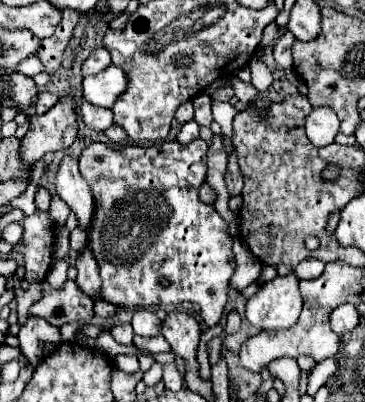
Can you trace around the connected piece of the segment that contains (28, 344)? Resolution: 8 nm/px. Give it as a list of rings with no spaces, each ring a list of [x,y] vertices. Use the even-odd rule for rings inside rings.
[[[29,316],[27,322],[21,326],[17,338],[21,342],[19,344],[21,354],[33,366],[37,366],[37,362],[43,356],[41,344],[57,346],[61,342],[61,332],[59,332],[59,328],[51,328],[51,324],[45,324],[45,318],[41,318],[41,316]]]

